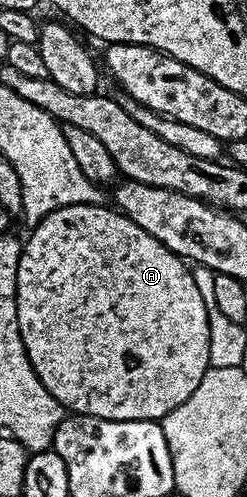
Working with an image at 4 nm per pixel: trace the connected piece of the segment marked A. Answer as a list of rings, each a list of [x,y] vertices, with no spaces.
[[[83,203],[82,205],[66,205],[62,209],[54,209],[39,223],[31,228],[32,236],[22,243],[18,273],[16,274],[16,312],[18,313],[18,329],[22,337],[22,345],[26,349],[26,357],[30,357],[30,365],[34,373],[38,373],[38,381],[50,389],[56,398],[69,412],[77,415],[93,415],[110,421],[142,421],[143,419],[164,420],[194,389],[198,389],[198,381],[210,370],[210,325],[206,301],[202,301],[202,293],[198,285],[194,285],[192,267],[185,260],[179,259],[173,251],[166,249],[158,237],[150,237],[146,229],[134,225],[125,215],[108,205]]]

